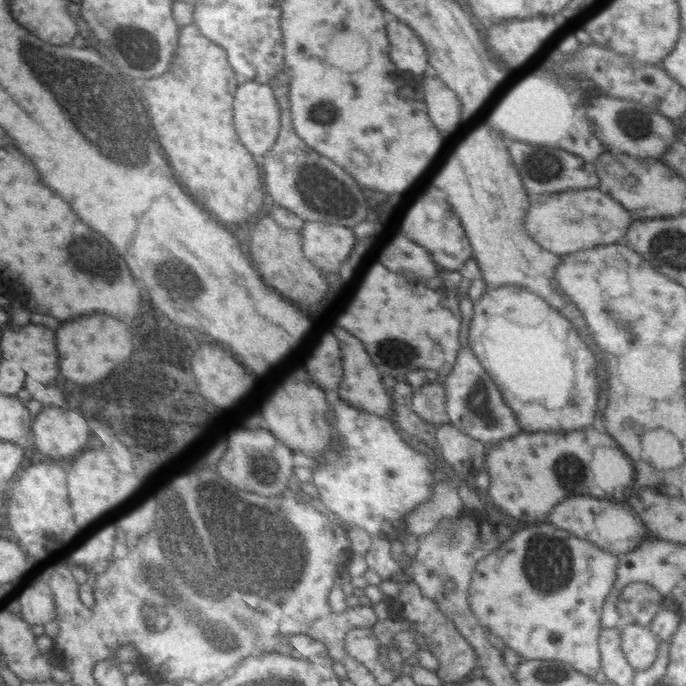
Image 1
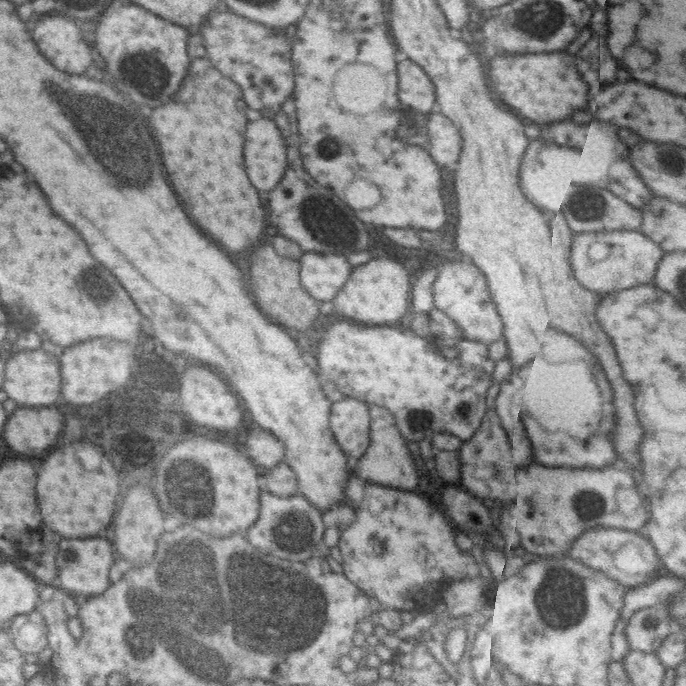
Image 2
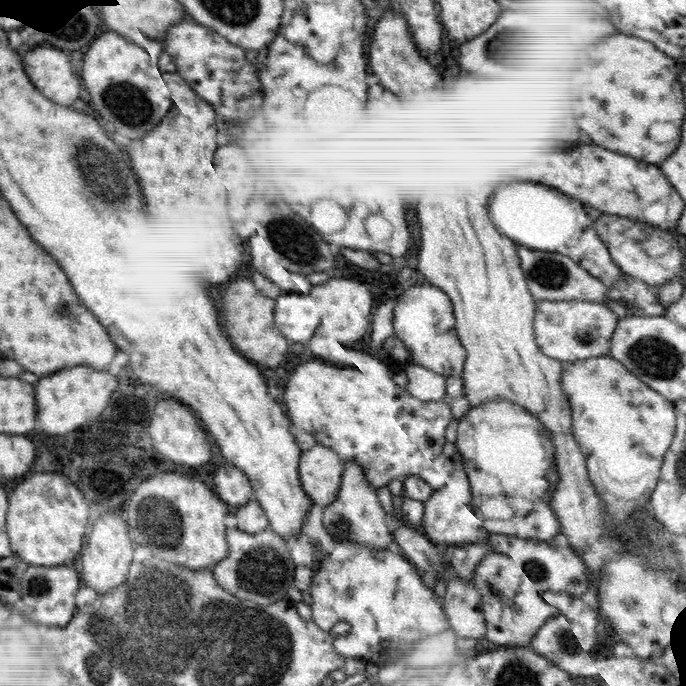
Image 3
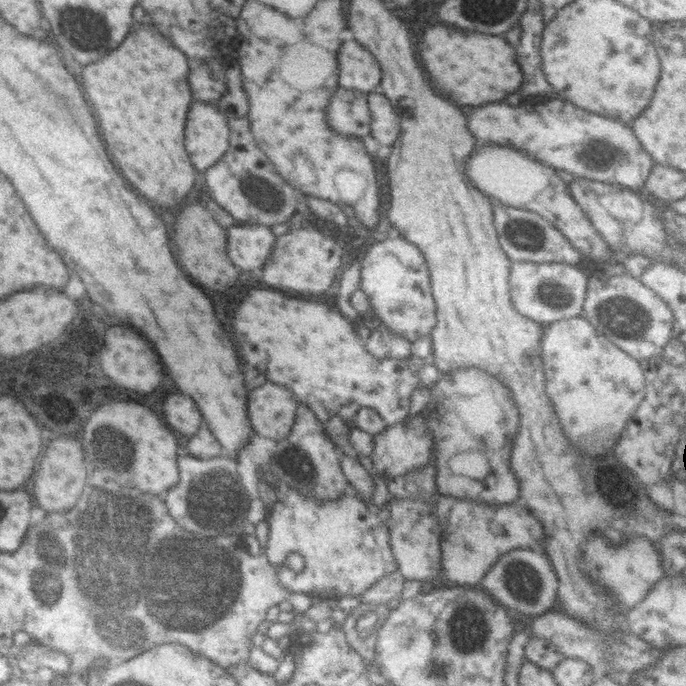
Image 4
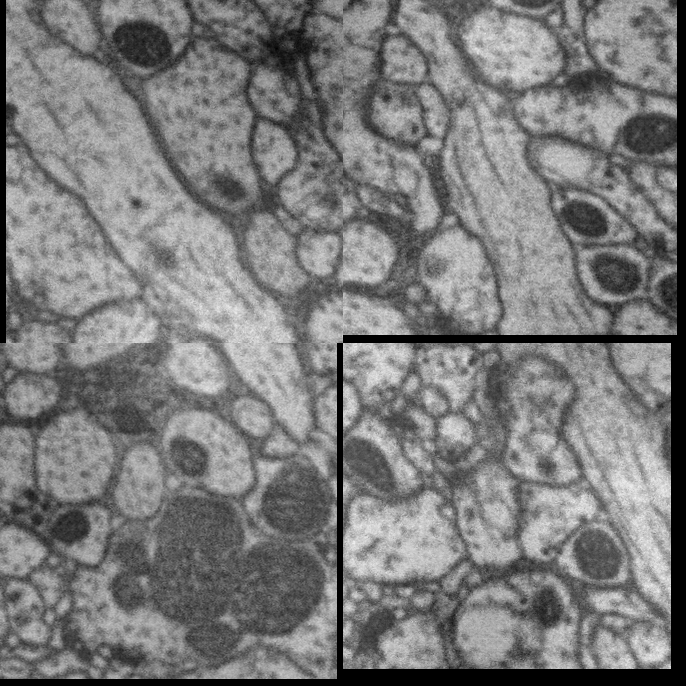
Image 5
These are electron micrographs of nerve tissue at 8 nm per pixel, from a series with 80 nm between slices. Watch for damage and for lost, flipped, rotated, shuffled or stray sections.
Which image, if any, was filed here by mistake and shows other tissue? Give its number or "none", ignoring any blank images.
none

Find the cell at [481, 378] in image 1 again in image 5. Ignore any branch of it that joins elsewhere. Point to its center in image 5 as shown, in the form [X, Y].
[456, 436]

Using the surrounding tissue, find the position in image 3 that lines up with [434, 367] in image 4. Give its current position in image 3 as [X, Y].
[466, 410]

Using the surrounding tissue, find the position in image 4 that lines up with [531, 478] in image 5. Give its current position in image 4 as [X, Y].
[462, 500]

